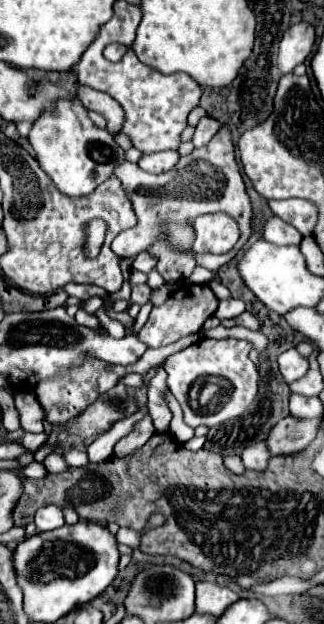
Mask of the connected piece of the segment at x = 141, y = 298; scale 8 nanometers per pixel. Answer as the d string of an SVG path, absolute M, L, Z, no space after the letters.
M135 286L133 288L133 294L131 294L131 302L143 306L149 300L149 292L151 292L149 286Z

